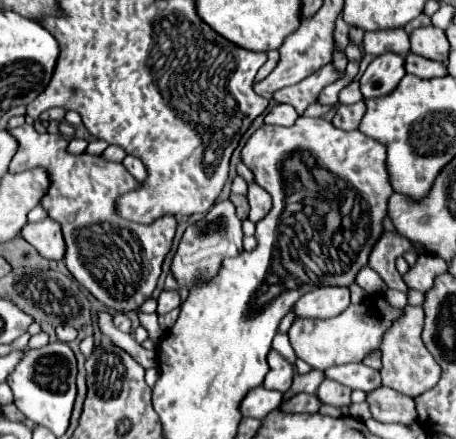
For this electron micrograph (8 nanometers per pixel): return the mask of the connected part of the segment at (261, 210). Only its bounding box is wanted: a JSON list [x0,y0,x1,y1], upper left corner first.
[248,183,272,223]

